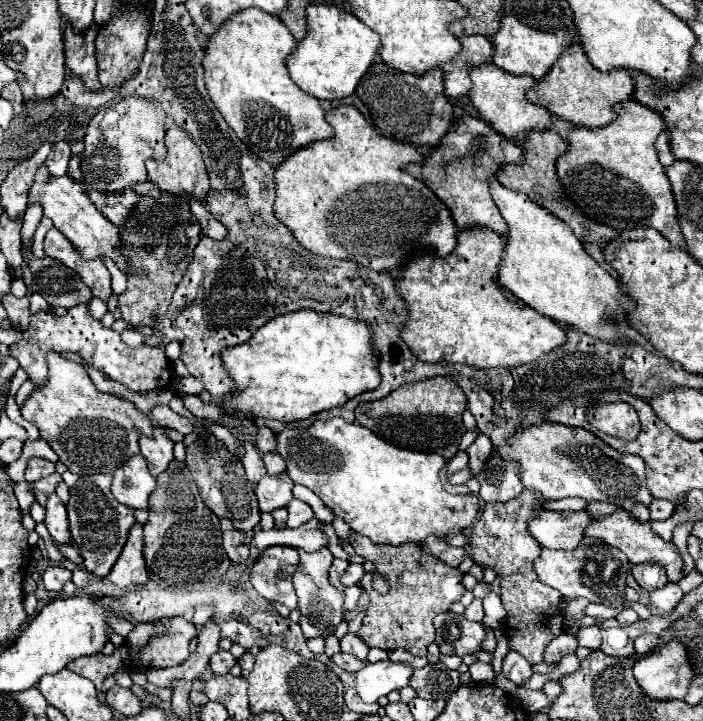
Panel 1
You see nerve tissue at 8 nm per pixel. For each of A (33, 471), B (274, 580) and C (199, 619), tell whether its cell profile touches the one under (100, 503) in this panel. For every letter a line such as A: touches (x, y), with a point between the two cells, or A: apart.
A: apart
B: apart
C: apart

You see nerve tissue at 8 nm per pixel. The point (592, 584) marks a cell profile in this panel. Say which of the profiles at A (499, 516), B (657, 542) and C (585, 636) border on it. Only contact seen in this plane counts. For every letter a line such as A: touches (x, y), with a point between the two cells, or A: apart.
A: touches (541, 580)
B: touches (611, 546)
C: apart

